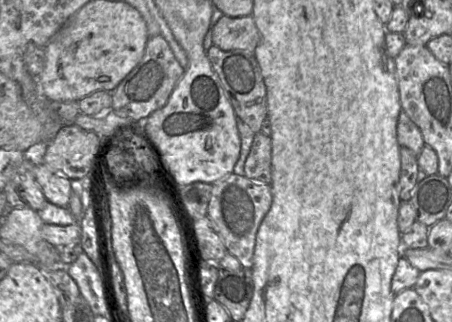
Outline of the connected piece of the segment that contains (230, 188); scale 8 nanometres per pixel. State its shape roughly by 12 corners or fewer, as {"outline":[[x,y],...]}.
{"outline":[[234,173],[212,184],[207,217],[252,268],[270,185]]}

